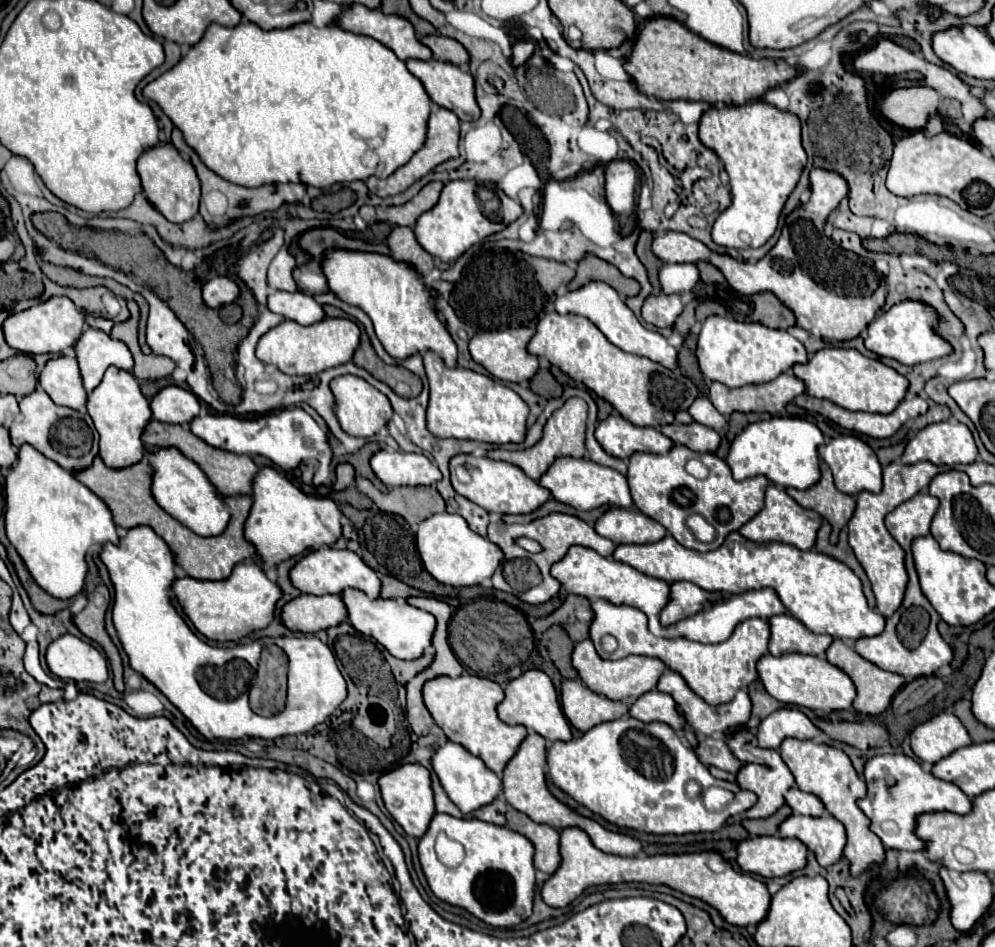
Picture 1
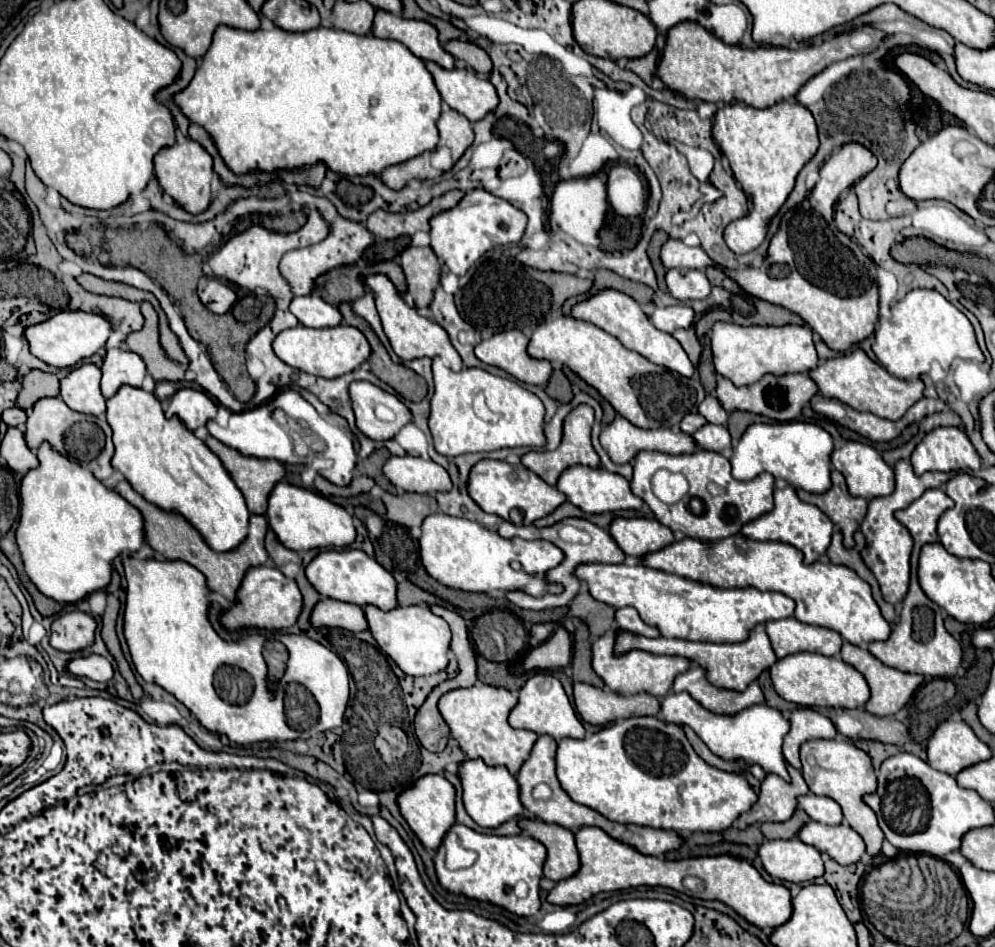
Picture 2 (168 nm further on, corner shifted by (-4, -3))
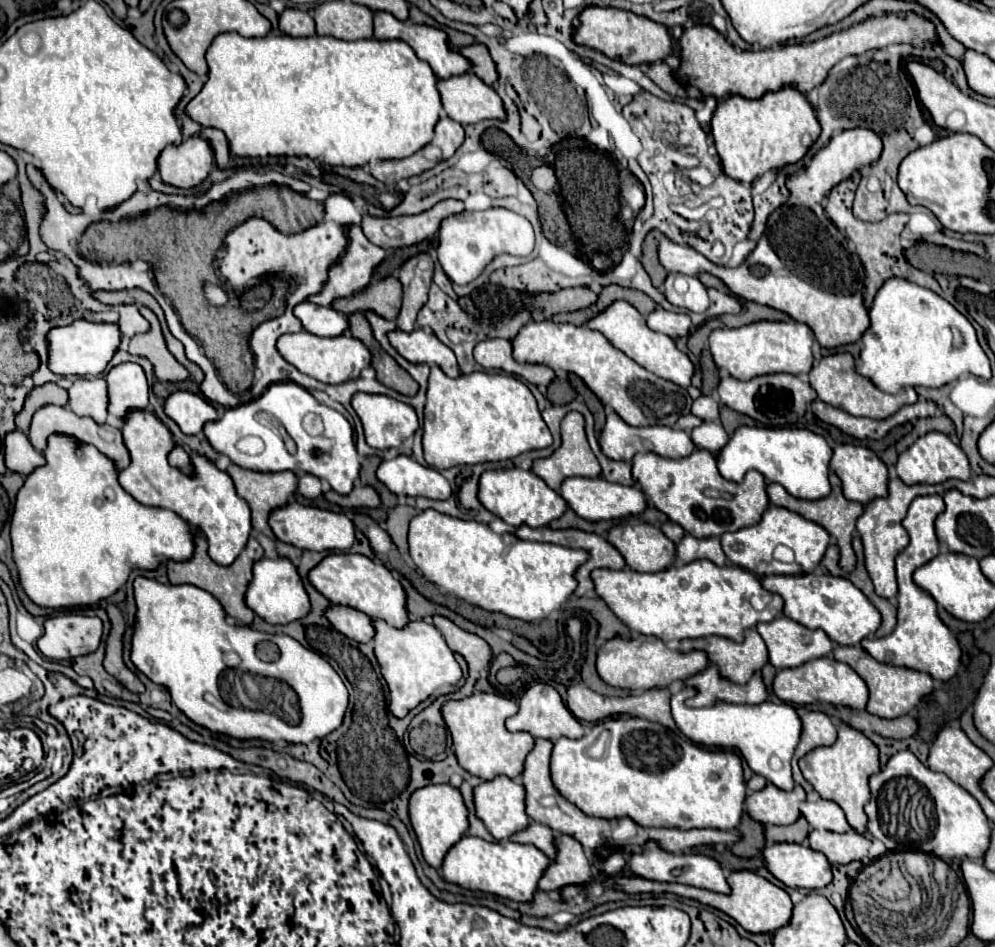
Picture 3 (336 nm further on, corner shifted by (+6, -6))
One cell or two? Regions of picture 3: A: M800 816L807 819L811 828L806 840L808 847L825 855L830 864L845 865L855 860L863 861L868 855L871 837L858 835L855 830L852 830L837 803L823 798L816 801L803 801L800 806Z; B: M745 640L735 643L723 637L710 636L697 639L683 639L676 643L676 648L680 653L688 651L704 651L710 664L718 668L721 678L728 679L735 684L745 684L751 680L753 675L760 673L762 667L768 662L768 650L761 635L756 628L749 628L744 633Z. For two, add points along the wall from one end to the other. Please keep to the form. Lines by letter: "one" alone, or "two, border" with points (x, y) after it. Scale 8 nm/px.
A: two, border (811, 829), (823, 829), (834, 832), (851, 830)
B: one

